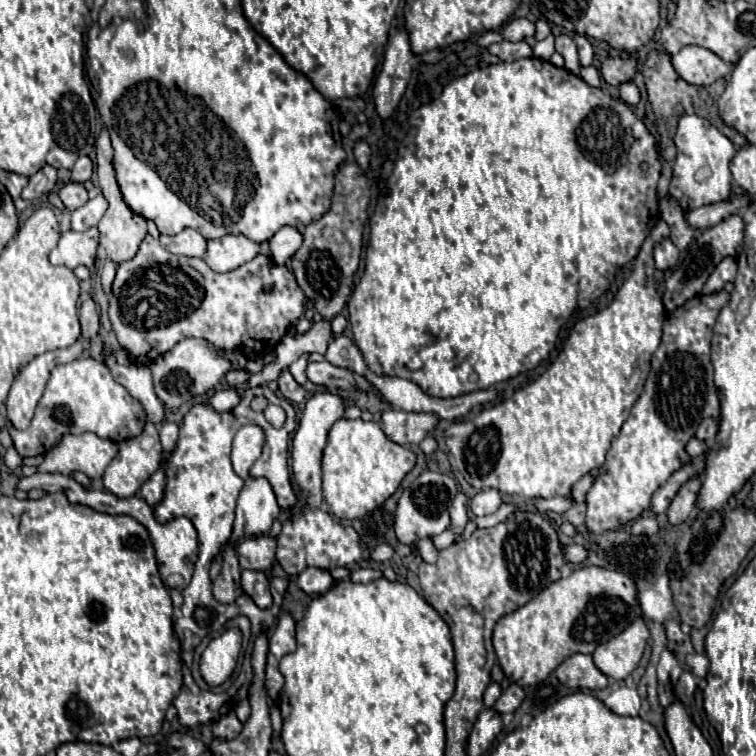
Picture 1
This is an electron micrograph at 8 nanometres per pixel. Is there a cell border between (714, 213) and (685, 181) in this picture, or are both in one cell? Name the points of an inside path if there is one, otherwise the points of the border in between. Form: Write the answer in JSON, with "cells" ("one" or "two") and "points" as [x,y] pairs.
{"cells":"two","points":[[686,213],[695,210],[695,208],[727,201],[731,198]]}

